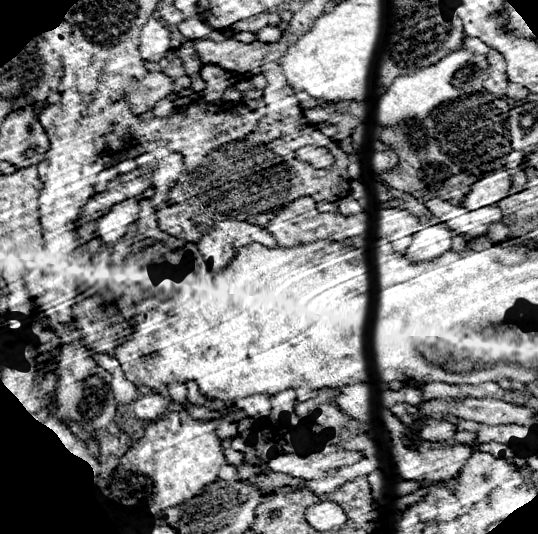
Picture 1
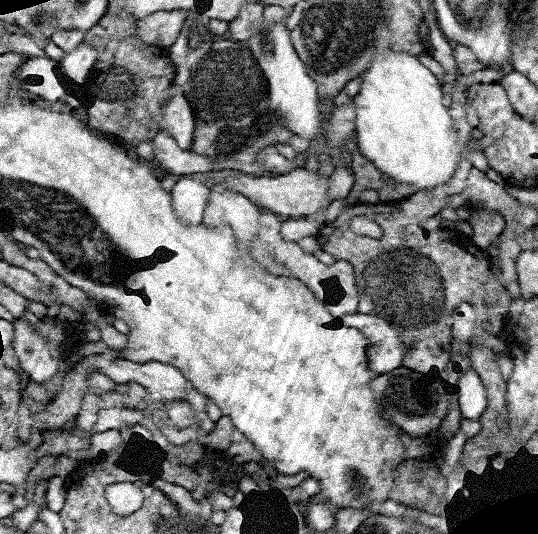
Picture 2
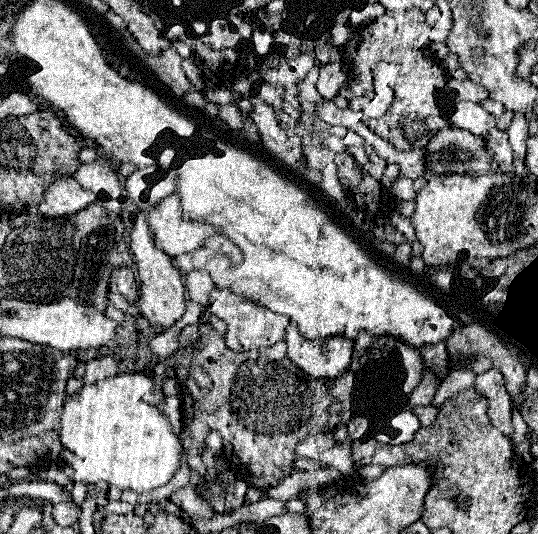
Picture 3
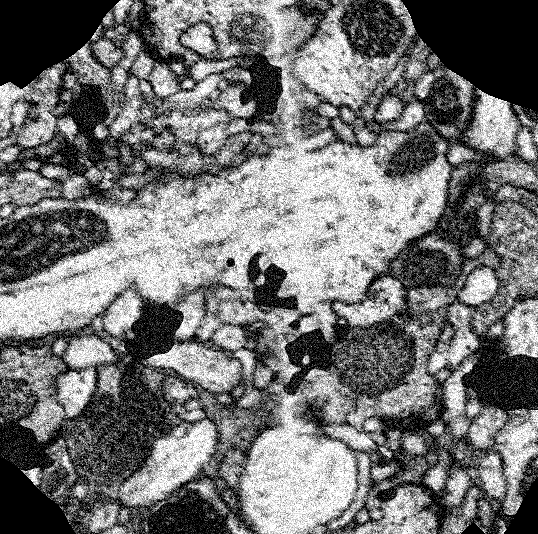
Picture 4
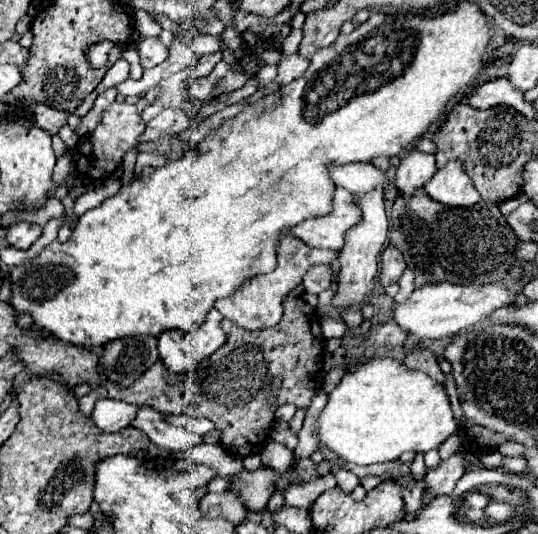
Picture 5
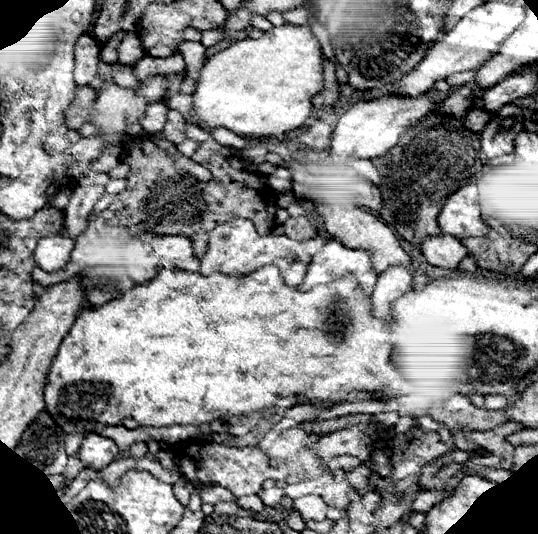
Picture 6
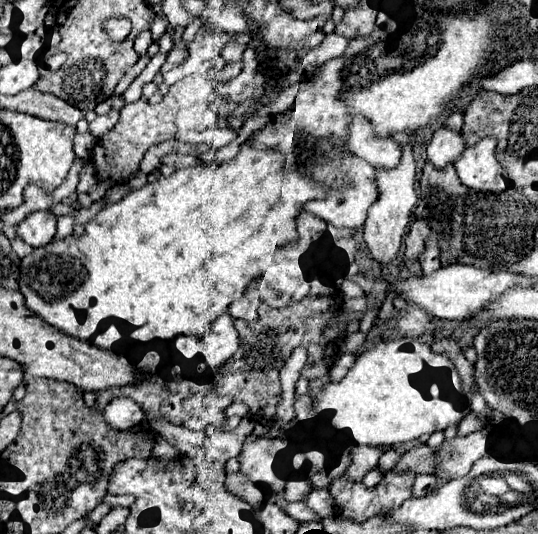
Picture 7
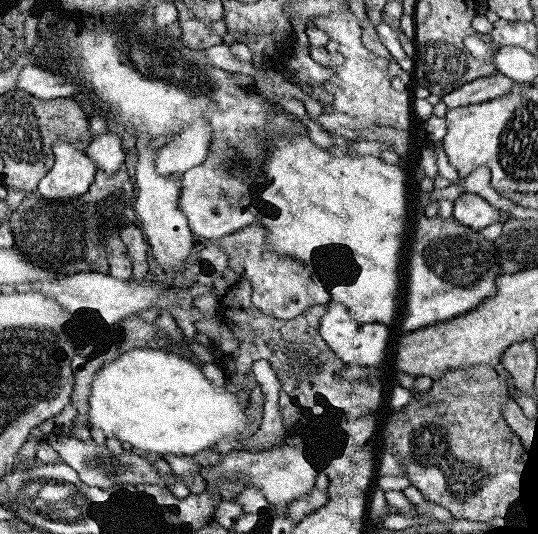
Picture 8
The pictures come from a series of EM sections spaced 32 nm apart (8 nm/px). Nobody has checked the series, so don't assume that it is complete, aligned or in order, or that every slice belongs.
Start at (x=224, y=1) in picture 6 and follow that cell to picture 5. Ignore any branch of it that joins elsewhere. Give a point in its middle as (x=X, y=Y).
(x=413, y=501)

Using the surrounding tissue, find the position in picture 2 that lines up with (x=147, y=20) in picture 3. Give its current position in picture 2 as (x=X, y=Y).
(x=2, y=282)

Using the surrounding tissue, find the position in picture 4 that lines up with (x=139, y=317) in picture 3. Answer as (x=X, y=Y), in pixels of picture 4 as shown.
(x=216, y=400)

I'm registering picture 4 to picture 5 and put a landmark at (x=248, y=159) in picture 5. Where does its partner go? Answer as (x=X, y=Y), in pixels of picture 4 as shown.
(x=192, y=224)

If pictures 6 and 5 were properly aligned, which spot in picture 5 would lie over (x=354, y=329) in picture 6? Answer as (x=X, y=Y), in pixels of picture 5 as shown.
(x=296, y=165)

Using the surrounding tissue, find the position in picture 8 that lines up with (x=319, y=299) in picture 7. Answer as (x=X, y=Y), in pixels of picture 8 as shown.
(x=240, y=311)

